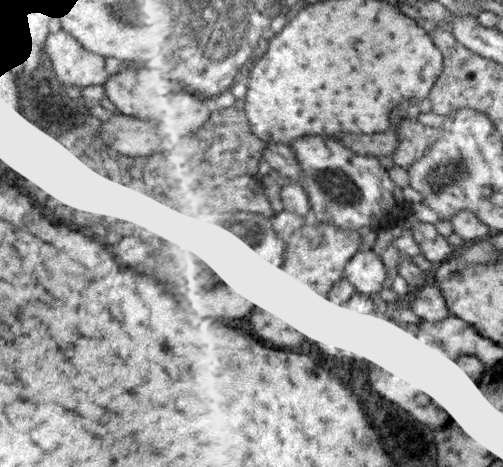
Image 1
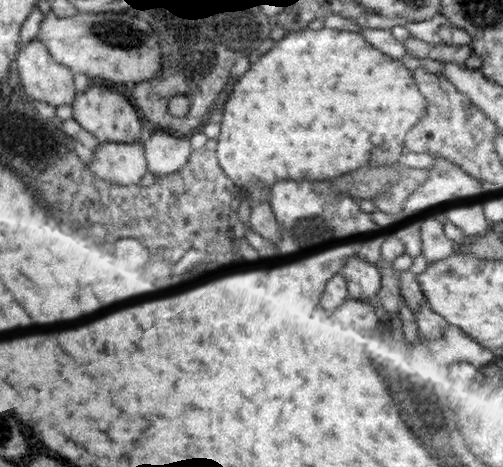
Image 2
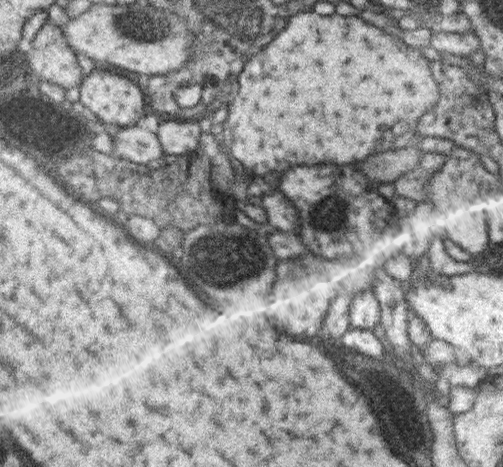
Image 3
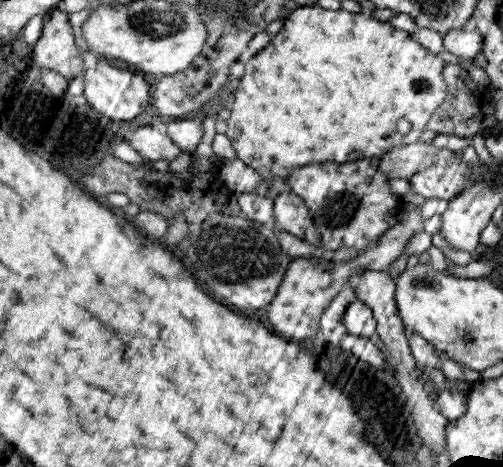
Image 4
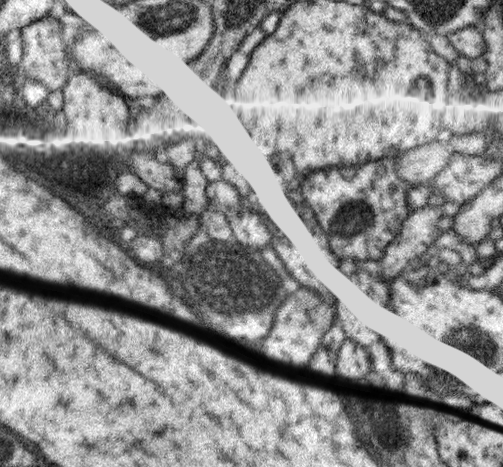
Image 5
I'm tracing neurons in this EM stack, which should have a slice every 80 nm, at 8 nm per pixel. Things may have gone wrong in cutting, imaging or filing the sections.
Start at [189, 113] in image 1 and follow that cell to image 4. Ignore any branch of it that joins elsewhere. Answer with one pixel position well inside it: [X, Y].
[186, 133]

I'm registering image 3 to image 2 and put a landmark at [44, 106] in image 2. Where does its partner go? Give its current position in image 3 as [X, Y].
[54, 94]

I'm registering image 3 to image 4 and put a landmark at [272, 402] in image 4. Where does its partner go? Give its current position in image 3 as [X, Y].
[278, 400]

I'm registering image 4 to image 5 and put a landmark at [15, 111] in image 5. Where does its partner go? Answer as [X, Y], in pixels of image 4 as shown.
[33, 90]

